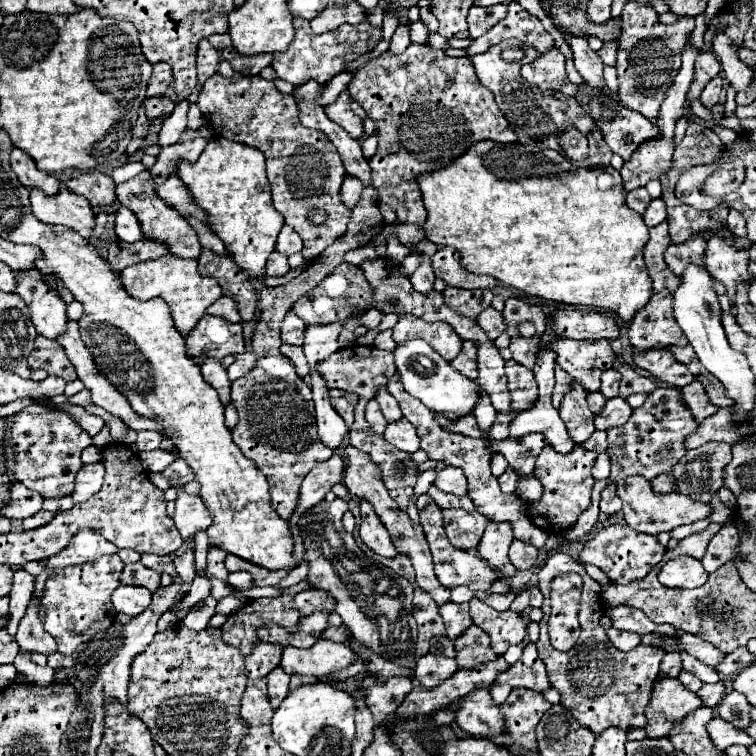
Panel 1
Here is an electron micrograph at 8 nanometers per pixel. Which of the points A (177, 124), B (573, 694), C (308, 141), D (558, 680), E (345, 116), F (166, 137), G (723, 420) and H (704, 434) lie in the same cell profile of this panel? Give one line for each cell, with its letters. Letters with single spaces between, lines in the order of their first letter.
A F
B D
C
E
G H

